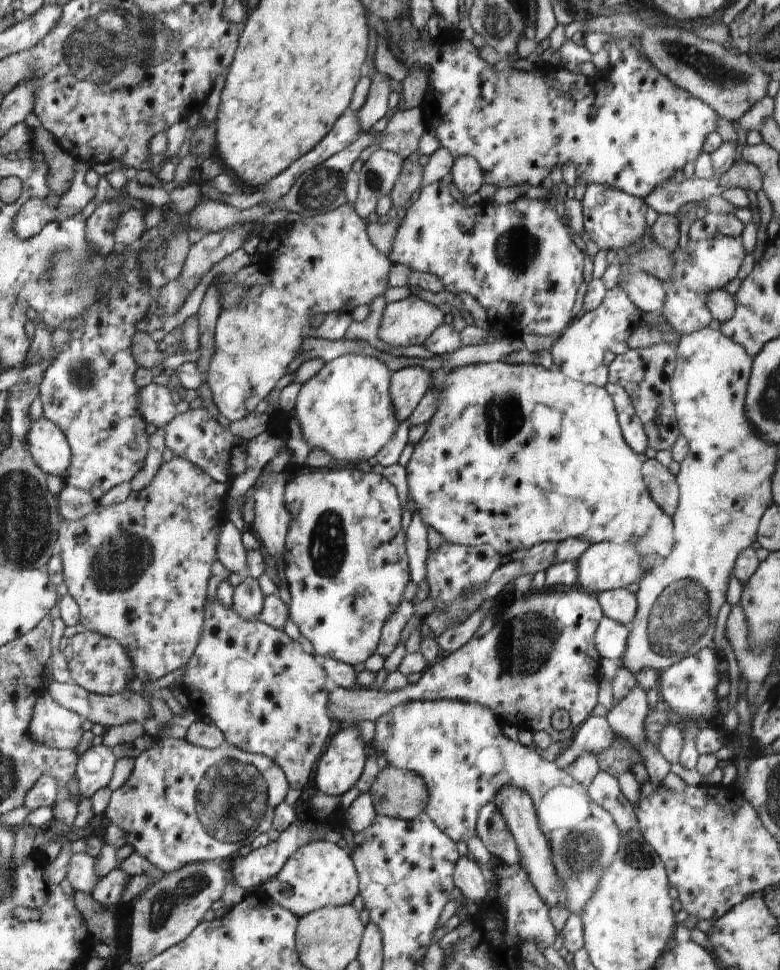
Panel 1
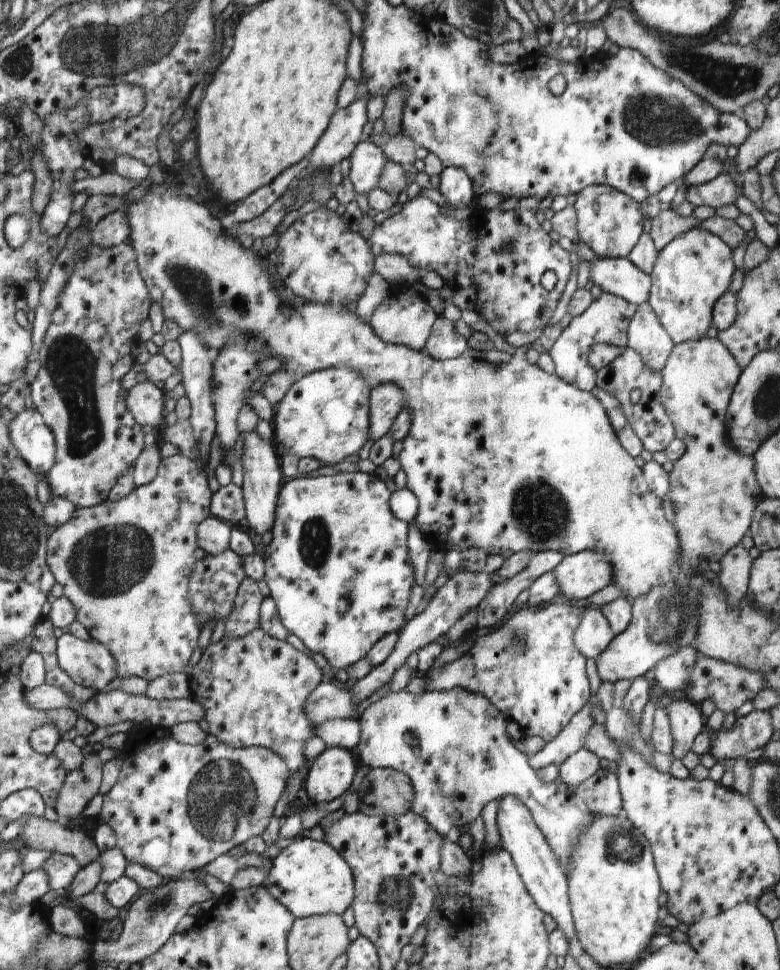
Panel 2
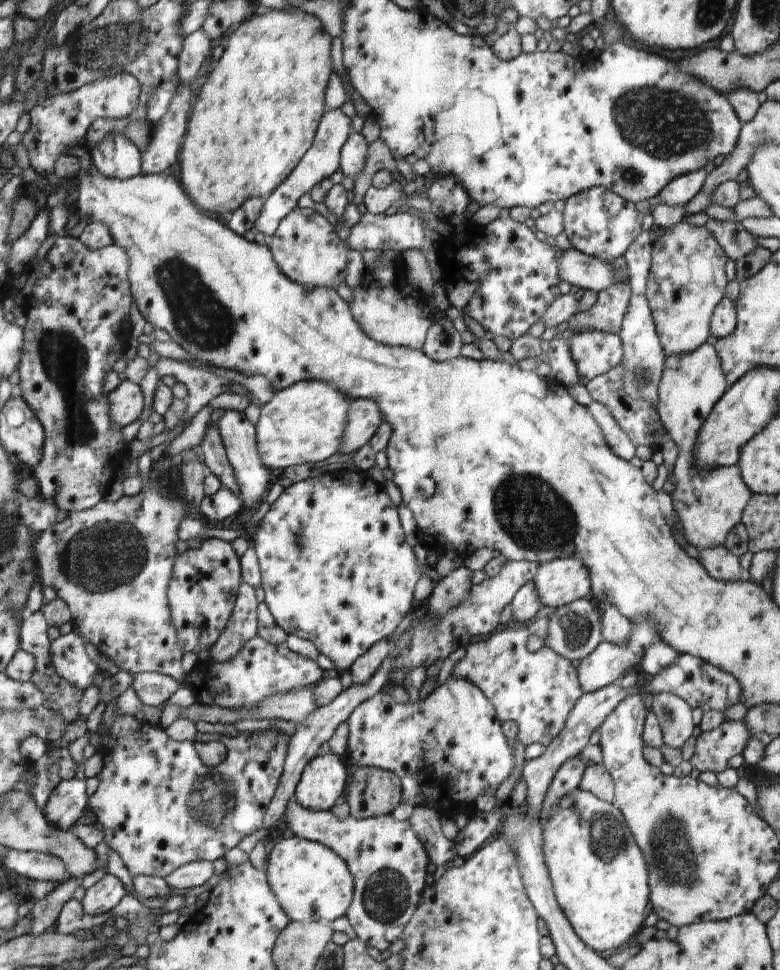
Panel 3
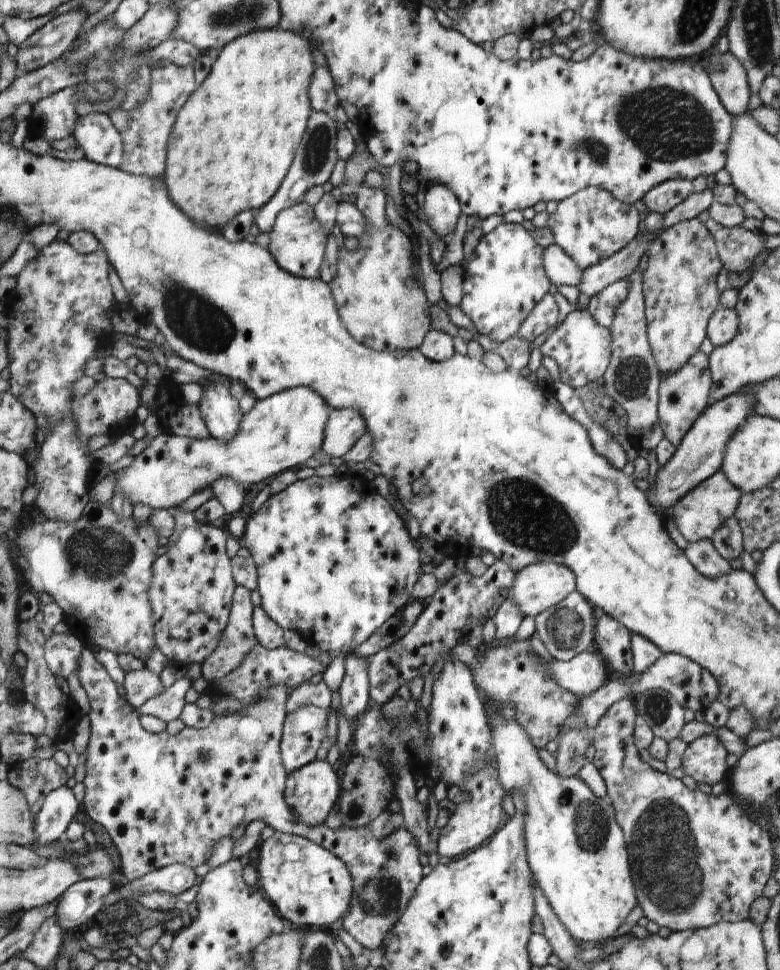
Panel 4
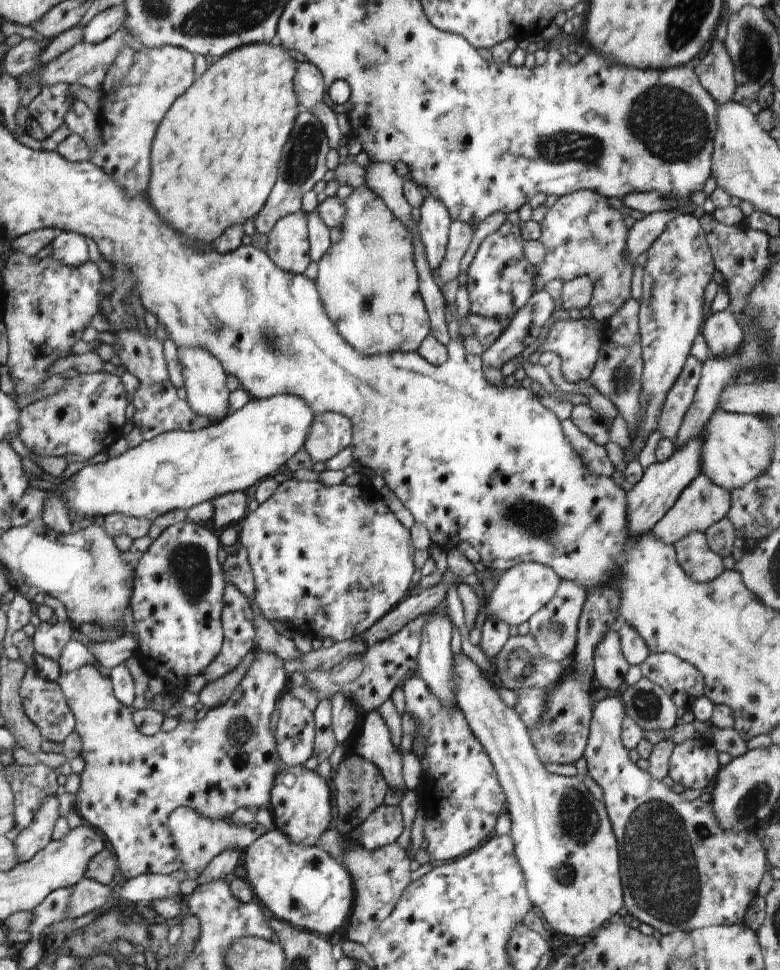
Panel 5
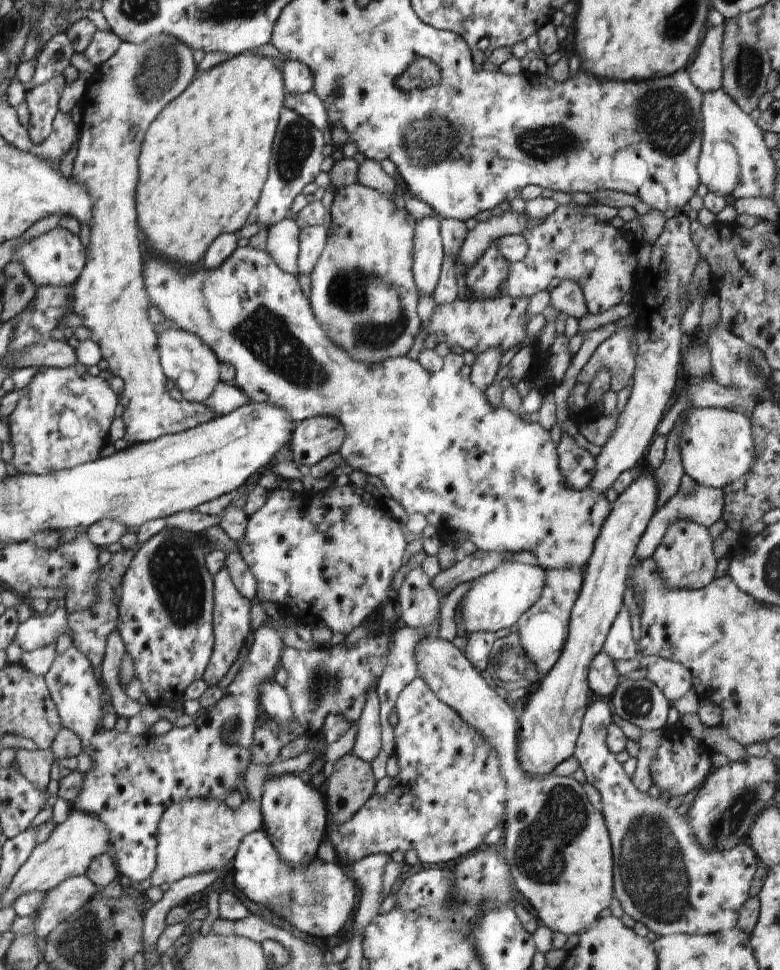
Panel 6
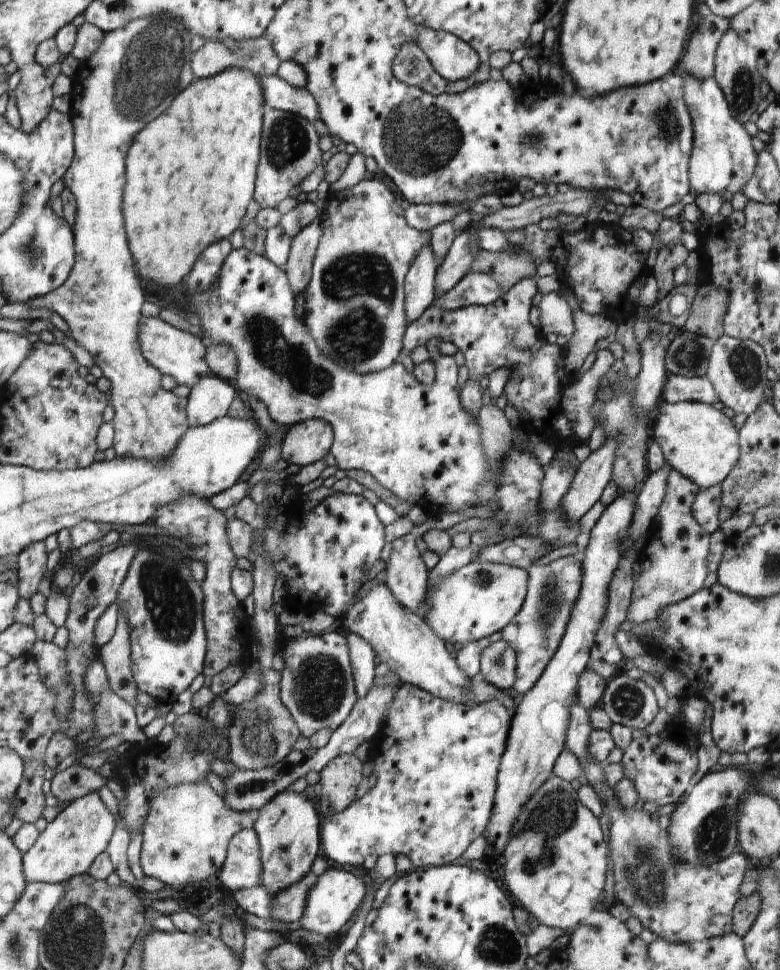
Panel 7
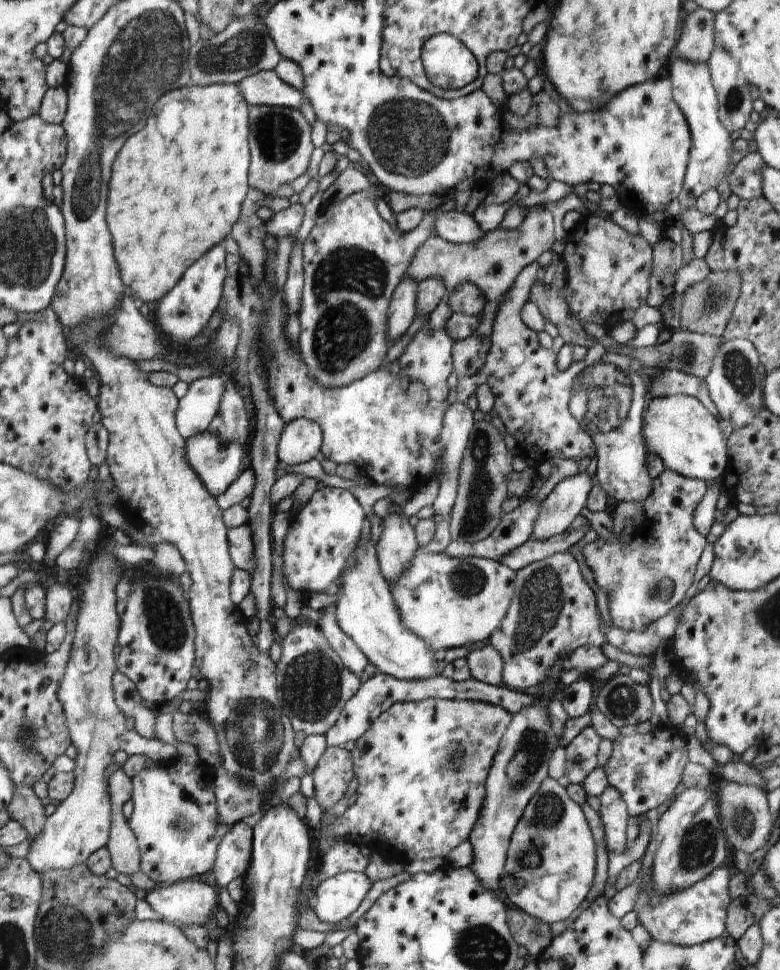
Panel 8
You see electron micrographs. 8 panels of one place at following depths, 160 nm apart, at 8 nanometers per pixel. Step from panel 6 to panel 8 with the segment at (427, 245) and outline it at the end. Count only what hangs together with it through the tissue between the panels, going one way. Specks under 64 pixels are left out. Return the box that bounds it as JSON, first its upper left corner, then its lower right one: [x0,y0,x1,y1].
[387,276,416,344]

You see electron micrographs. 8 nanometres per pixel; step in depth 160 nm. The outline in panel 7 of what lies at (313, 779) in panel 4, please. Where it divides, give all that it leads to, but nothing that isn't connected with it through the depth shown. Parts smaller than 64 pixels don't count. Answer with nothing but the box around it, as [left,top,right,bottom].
[253,792,321,892]

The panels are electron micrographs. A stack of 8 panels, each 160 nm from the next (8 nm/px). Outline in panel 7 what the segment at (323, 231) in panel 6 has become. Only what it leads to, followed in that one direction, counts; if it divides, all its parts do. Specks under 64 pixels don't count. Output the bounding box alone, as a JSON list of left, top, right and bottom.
[286,216,322,296]

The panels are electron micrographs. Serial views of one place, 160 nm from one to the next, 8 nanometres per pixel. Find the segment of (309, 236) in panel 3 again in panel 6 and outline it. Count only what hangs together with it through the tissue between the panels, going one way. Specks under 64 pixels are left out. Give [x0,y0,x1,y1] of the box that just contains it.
[266,219,299,275]

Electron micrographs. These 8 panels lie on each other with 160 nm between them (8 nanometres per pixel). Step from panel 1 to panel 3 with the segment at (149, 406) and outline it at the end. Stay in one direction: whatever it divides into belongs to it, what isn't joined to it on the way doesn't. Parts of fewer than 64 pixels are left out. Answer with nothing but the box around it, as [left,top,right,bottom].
[109,380,144,426]

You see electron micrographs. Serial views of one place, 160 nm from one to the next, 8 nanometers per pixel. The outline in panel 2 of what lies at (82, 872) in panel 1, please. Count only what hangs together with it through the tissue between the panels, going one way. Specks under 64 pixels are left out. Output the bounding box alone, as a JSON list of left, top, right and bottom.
[39,853,82,890]

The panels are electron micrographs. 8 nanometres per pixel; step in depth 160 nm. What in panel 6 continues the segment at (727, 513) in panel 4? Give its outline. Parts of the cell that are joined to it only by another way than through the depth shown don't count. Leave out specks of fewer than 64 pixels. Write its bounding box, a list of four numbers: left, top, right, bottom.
[636,484,726,561]

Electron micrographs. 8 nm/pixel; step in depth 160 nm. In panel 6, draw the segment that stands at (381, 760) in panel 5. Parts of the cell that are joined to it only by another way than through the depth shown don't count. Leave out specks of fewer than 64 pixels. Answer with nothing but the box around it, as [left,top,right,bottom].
[351,689,381,763]

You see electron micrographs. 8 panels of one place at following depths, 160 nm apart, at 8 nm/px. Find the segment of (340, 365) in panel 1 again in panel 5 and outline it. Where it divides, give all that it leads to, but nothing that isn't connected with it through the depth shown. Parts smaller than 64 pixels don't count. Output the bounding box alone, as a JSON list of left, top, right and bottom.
[58,395,315,518]

